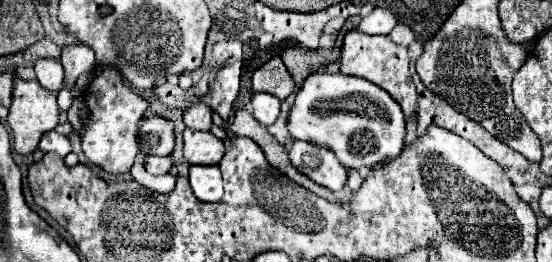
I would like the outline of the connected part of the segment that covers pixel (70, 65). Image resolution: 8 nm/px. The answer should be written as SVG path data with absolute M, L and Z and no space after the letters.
M69 44L63 46L59 60L65 68L65 84L67 88L73 88L77 76L95 66L95 52L83 44Z

